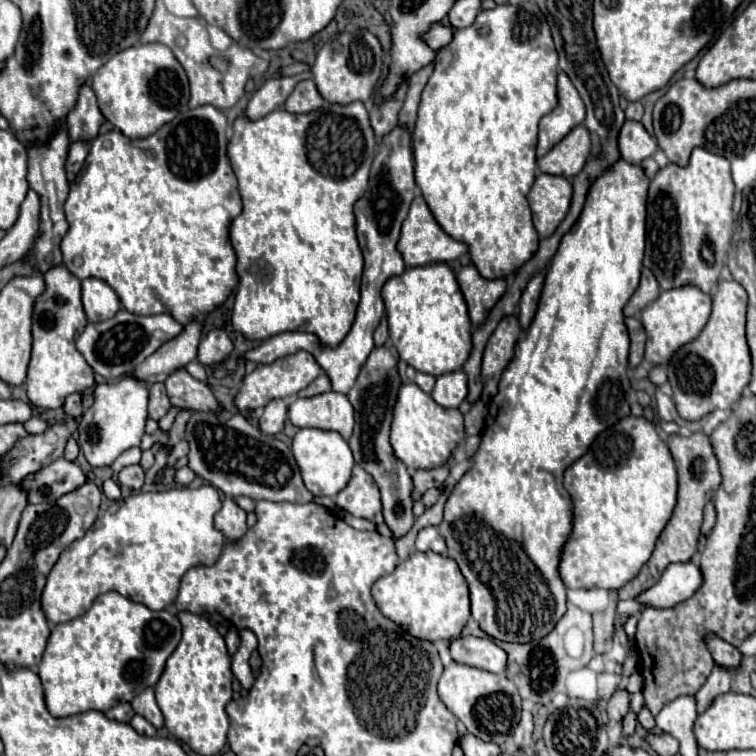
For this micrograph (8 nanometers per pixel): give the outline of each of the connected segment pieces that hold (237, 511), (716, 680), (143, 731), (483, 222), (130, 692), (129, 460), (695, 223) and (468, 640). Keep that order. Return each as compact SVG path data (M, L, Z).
M224 499L222 509L214 517L216 529L220 529L228 543L236 543L246 533L246 511L242 511L234 499Z
M722 667L712 669L708 681L696 693L696 711L698 713L704 713L718 695L730 691L730 675L732 673L728 669L722 669Z
M134 715L132 717L132 721L130 721L130 725L134 727L134 731L136 733L140 733L140 735L146 735L146 737L152 737L152 735L156 735L156 729L144 719L144 717L138 717L138 715Z
M534 1L522 3L522 5L500 5L492 11L480 11L476 21L470 27L458 29L454 33L454 39L450 45L442 47L440 51L436 51L436 67L432 77L428 79L424 91L422 91L422 101L420 101L420 109L418 109L418 119L414 125L414 133L412 133L412 141L414 141L414 177L416 177L416 185L422 191L422 197L426 199L434 219L438 221L438 225L456 241L466 243L468 247L468 255L472 265L478 269L478 273L484 279L508 279L510 275L514 275L518 269L522 269L522 265L534 257L534 253L538 251L538 233L532 225L532 217L530 217L530 209L526 205L526 195L534 183L534 171L536 171L536 143L538 143L538 121L550 113L554 109L554 105L558 103L556 99L556 65L558 65L558 53L554 49L552 37L550 37L550 27L546 25L546 17L542 15L542 11L538 9L538 5Z
M116 591L100 595L82 617L52 627L38 665L50 715L62 719L86 711L106 713L118 703L132 701L146 687L156 685L178 641L180 621L174 613L152 611Z
M132 447L132 449L126 449L110 467L112 467L112 471L120 471L122 467L126 467L126 465L134 465L134 463L138 463L140 461L140 447Z
M694 149L686 167L670 163L650 181L644 267L654 273L662 291L682 285L694 285L704 293L712 291L730 247L732 199L730 163L704 149Z
M460 637L450 643L450 655L456 663L472 665L492 673L502 673L506 667L506 653L492 637Z

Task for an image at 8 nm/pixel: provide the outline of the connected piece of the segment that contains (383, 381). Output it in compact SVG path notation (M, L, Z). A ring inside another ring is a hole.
M380 345L380 347L372 349L368 361L364 363L364 367L356 379L356 385L348 391L348 399L354 407L354 417L356 417L354 435L350 437L348 443L352 449L354 461L358 465L362 465L374 477L374 481L382 493L384 521L396 537L410 531L410 527L414 523L412 497L410 497L412 479L410 479L406 465L402 465L402 461L398 461L394 457L394 451L388 443L390 423L392 423L394 405L398 401L400 387L402 387L402 377L398 373L398 357L394 357L386 345Z

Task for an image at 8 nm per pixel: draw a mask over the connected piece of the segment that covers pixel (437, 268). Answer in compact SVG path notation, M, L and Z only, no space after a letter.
M446 263L408 267L402 275L390 277L382 287L382 299L386 305L390 341L402 361L434 377L462 369L472 349L470 319L456 275Z

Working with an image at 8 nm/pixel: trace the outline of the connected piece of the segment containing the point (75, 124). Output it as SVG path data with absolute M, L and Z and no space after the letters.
M82 85L78 91L78 101L66 117L70 141L78 141L78 139L92 141L98 135L98 127L102 121L104 117L98 109L94 91L88 85Z

